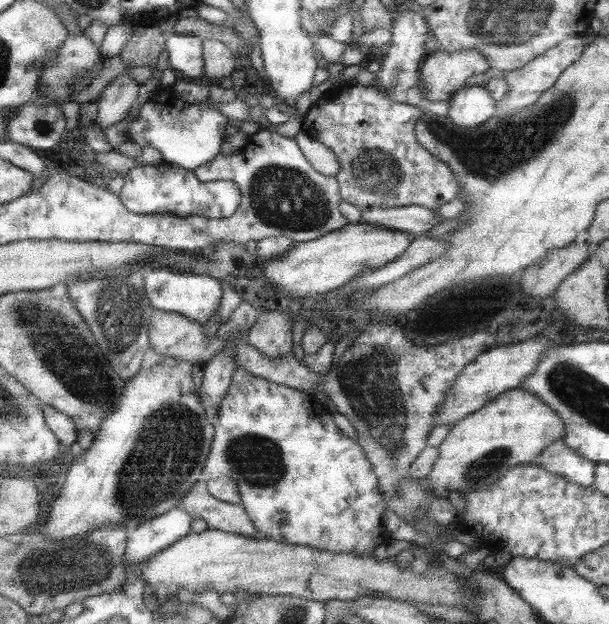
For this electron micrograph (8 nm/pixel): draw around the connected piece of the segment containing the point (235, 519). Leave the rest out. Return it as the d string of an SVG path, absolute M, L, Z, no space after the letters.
M202 481L182 499L180 508L190 512L194 519L202 518L208 528L232 531L252 538L265 538L264 532L256 528L256 524L244 505L223 502L209 490L210 481Z

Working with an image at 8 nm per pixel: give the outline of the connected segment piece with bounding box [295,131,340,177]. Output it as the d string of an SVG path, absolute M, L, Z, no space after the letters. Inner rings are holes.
M300 131L295 140L318 172L331 177L340 174L340 157L336 156L326 144L315 140L303 131Z

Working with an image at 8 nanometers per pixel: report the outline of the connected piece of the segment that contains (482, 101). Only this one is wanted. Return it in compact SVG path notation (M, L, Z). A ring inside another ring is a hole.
M470 86L461 89L450 103L448 117L465 130L484 124L496 116L497 102L484 86Z

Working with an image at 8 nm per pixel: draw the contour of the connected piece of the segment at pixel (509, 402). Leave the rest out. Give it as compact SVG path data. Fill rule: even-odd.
M512 389L492 399L463 421L453 424L439 446L440 459L427 476L434 486L434 498L446 500L452 492L461 495L498 482L516 465L532 463L548 445L564 440L566 428L560 416L540 398L526 390Z

